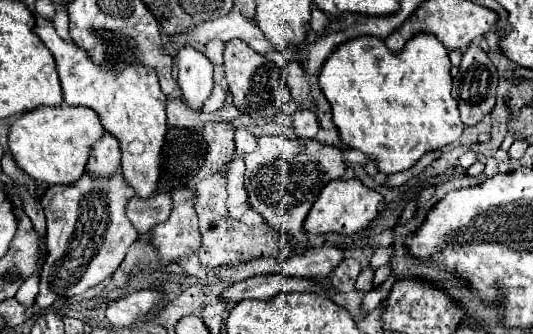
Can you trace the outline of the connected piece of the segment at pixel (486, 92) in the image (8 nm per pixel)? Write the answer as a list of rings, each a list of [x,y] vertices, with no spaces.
[[[471,44],[461,58],[459,72],[453,76],[453,98],[459,104],[461,122],[465,126],[475,126],[487,116],[495,106],[497,90],[497,70],[489,56]]]

